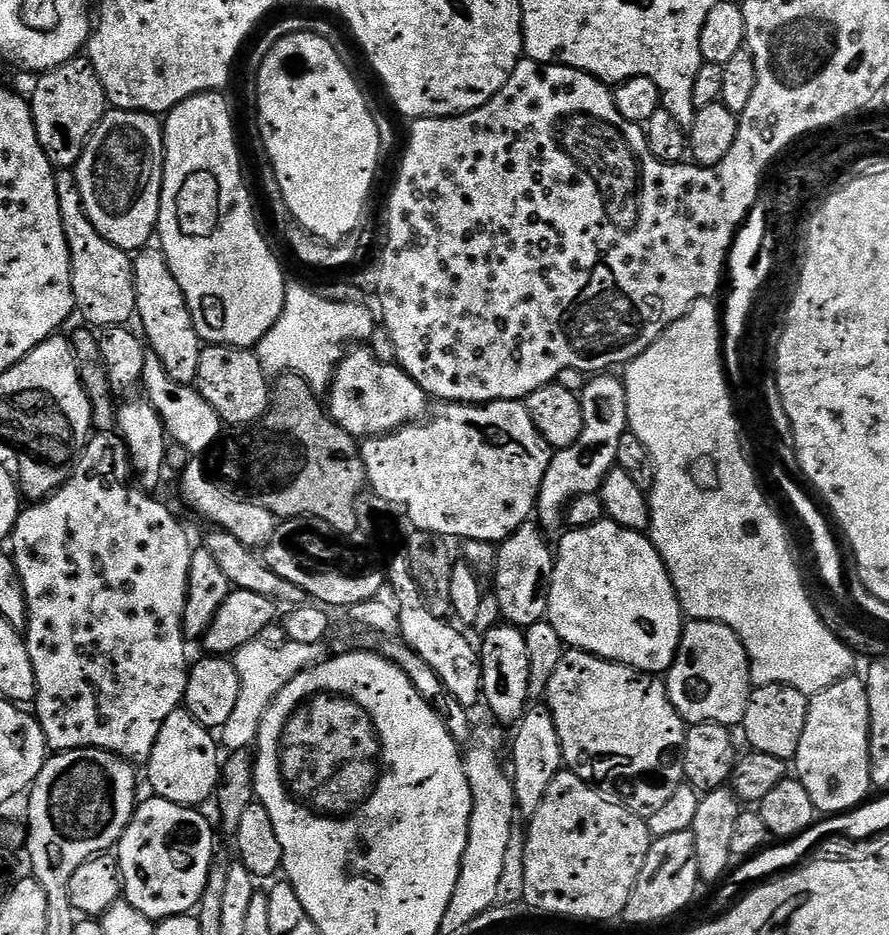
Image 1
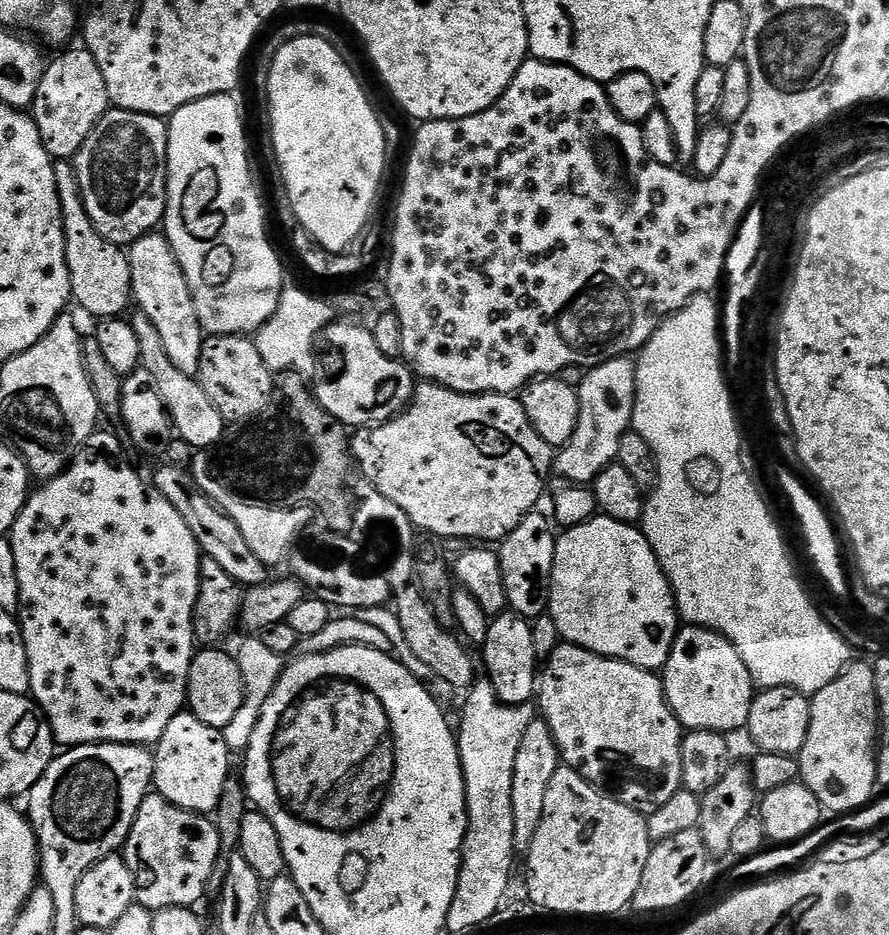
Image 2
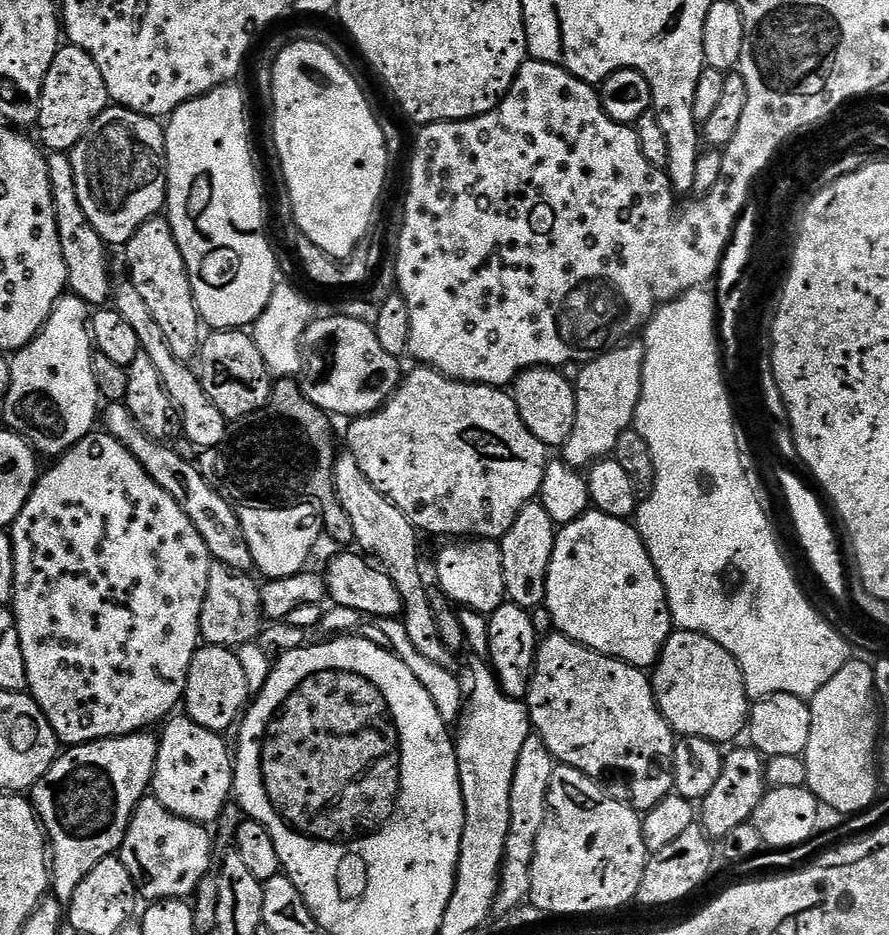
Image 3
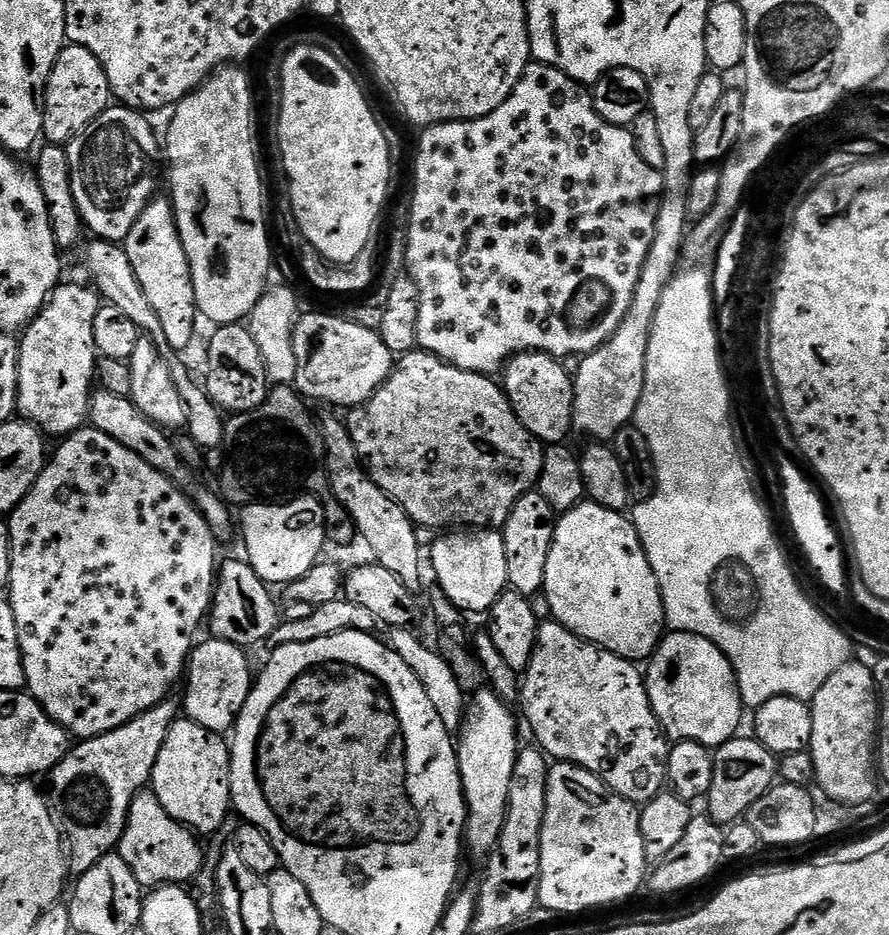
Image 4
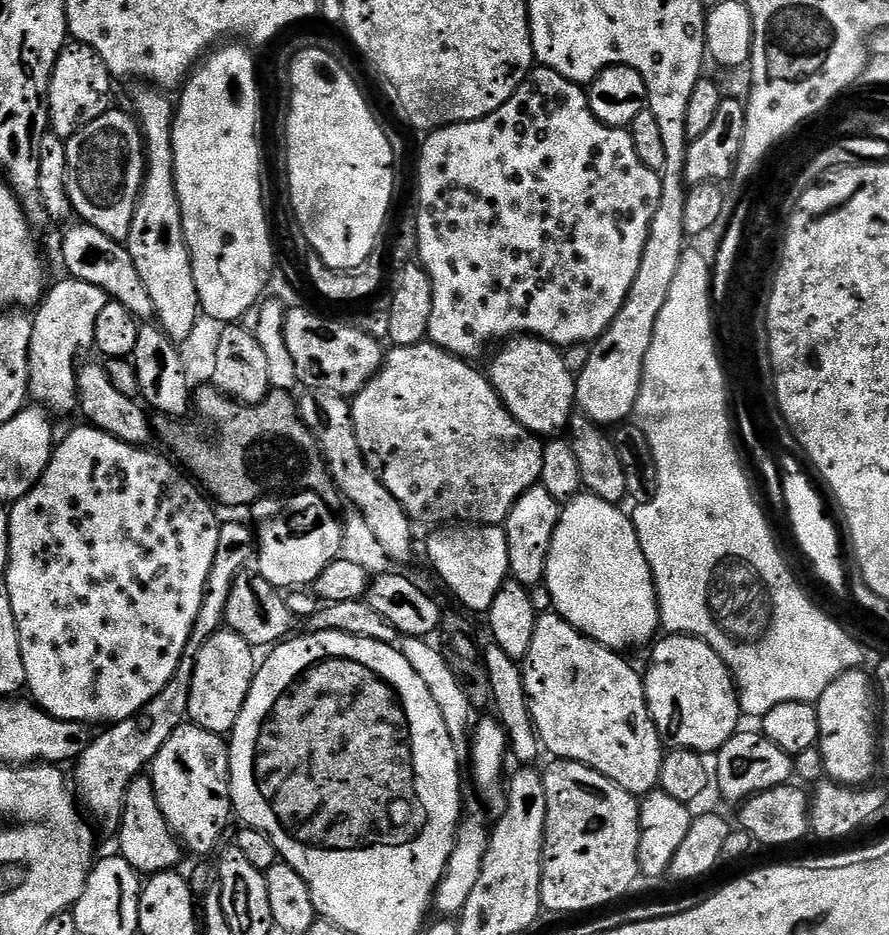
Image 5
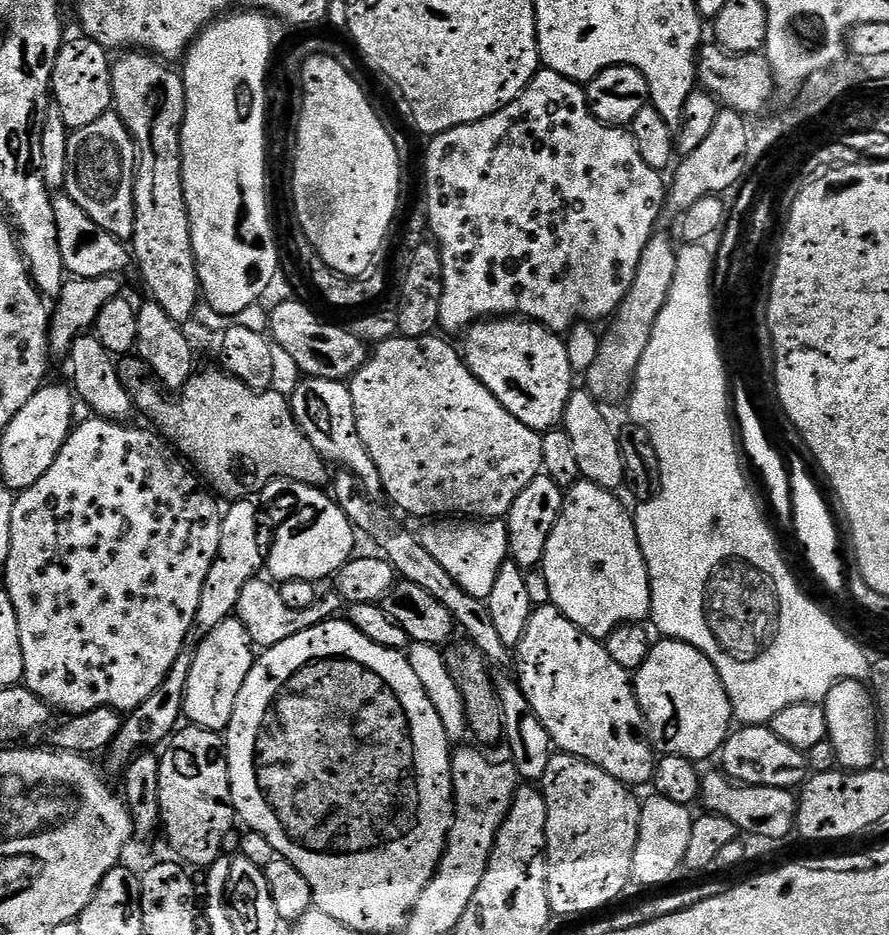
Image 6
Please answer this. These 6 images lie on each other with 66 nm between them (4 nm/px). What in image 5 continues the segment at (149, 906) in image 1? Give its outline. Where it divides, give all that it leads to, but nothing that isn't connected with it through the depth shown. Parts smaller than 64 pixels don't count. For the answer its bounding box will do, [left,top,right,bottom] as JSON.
[118,774,182,874]

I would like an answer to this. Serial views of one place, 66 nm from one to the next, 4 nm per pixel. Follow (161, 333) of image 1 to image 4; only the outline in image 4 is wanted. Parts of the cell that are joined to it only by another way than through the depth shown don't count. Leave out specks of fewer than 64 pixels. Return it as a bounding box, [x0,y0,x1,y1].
[122,198,198,350]

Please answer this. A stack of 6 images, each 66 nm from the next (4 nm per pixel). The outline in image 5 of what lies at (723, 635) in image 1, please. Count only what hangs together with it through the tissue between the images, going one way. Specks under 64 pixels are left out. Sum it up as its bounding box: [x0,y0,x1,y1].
[642,634,741,754]

